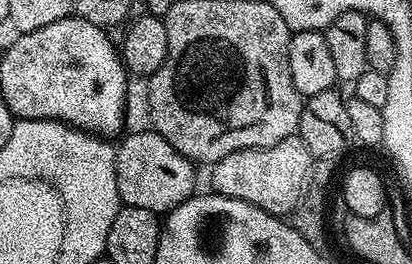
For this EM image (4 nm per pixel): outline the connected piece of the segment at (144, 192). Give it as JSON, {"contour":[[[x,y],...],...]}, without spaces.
{"contour":[[[153,128],[138,130],[135,134],[127,133],[117,143],[118,155],[116,164],[116,188],[120,192],[123,203],[136,208],[148,208],[159,216],[175,210],[182,202],[187,202],[196,193],[194,187],[195,163],[185,158],[164,136],[160,136]]]}

